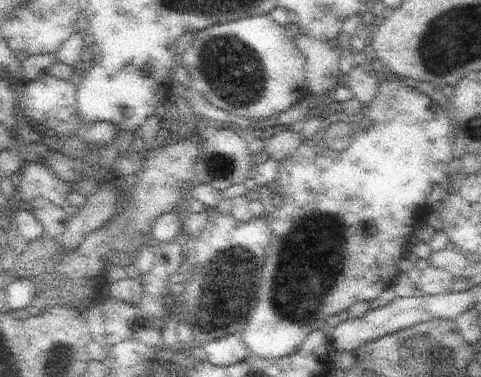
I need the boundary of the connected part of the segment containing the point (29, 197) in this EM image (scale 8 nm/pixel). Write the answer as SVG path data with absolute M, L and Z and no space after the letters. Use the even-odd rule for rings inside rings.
M32 156L32 162L22 158L20 174L22 174L20 176L22 182L16 190L24 204L30 204L34 198L46 198L56 204L56 202L62 202L76 188L76 184L68 184L60 180L44 164L38 164L36 156Z

